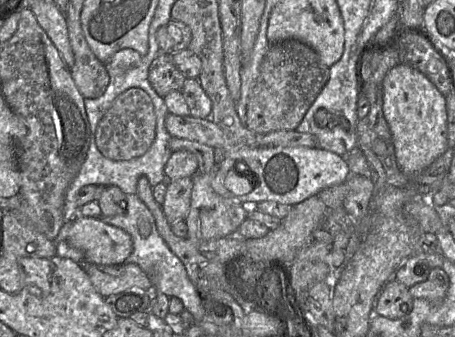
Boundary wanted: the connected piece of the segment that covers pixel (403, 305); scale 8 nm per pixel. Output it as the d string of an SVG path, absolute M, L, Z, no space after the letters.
M389 280L374 297L374 312L388 318L397 319L410 312L413 297L409 288L397 280Z

